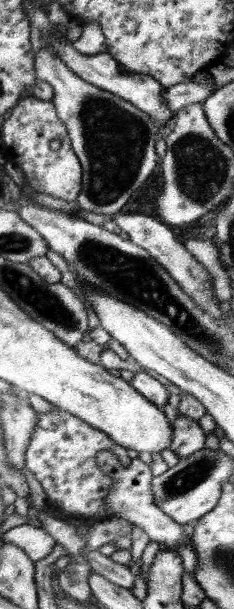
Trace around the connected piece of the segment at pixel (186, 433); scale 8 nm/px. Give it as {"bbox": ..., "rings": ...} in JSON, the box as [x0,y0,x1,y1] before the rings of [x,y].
{"bbox":[170,409,207,460],"rings":[[[177,409],[170,451],[175,452],[179,460],[187,458],[205,447],[205,439],[207,435],[198,421],[179,414]]]}

